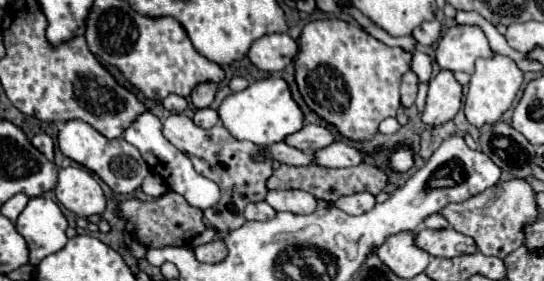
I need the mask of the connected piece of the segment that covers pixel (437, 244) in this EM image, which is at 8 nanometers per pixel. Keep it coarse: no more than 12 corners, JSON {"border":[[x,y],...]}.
{"border":[[422,229],[416,245],[432,257],[474,253],[474,239],[446,229]]}

